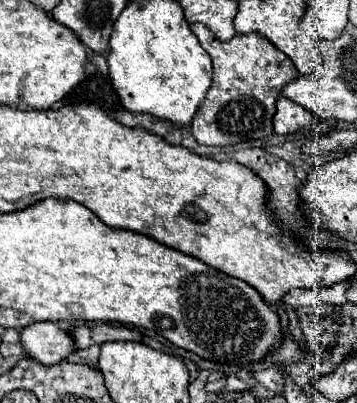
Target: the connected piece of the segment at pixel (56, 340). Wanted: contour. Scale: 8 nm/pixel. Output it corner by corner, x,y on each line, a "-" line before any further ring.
34,322
20,330
20,344
24,354
38,360
40,364
58,364
74,352
74,340
54,322

